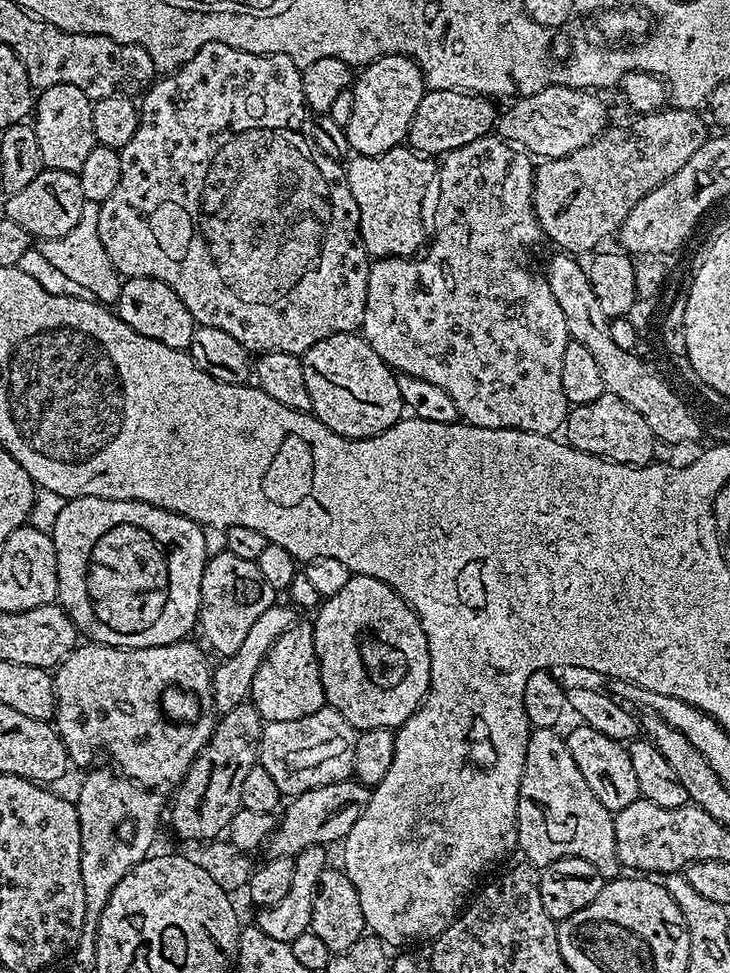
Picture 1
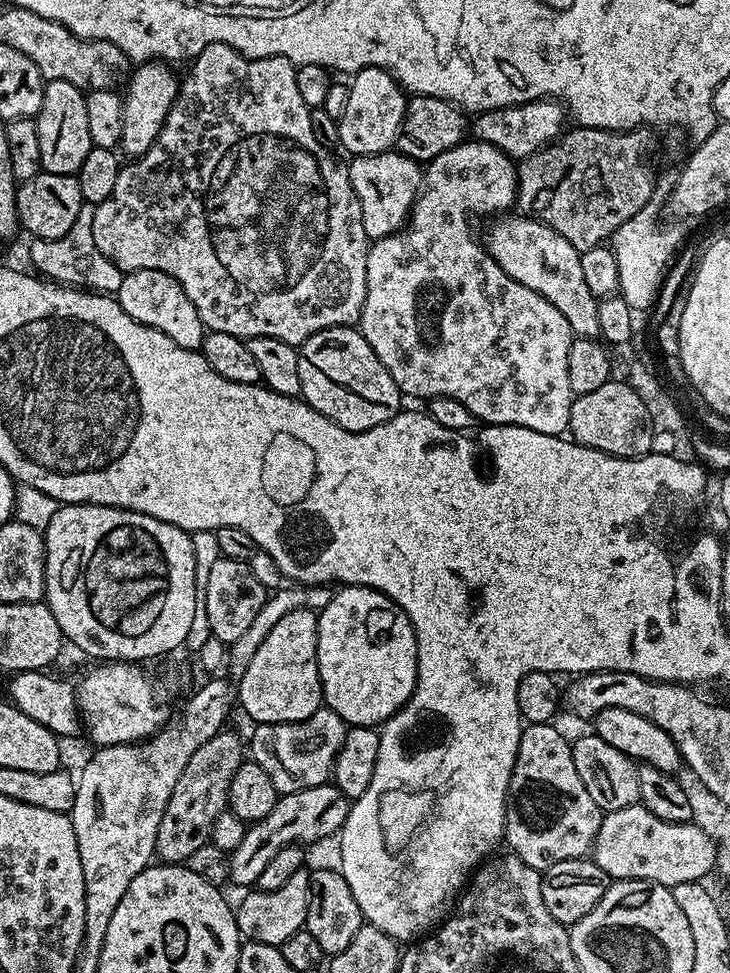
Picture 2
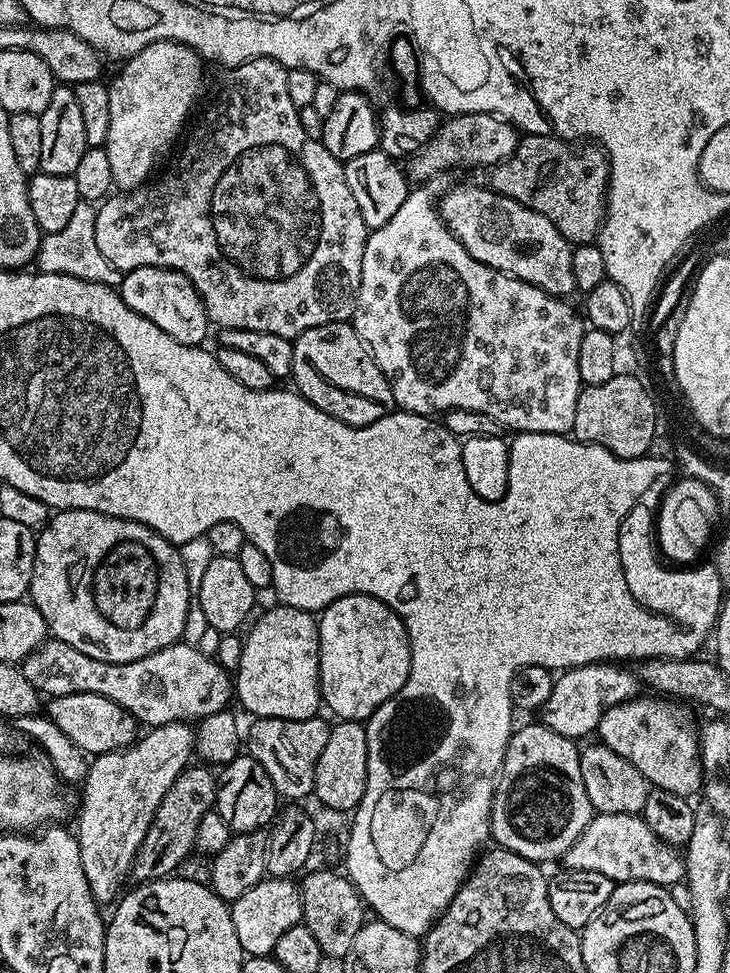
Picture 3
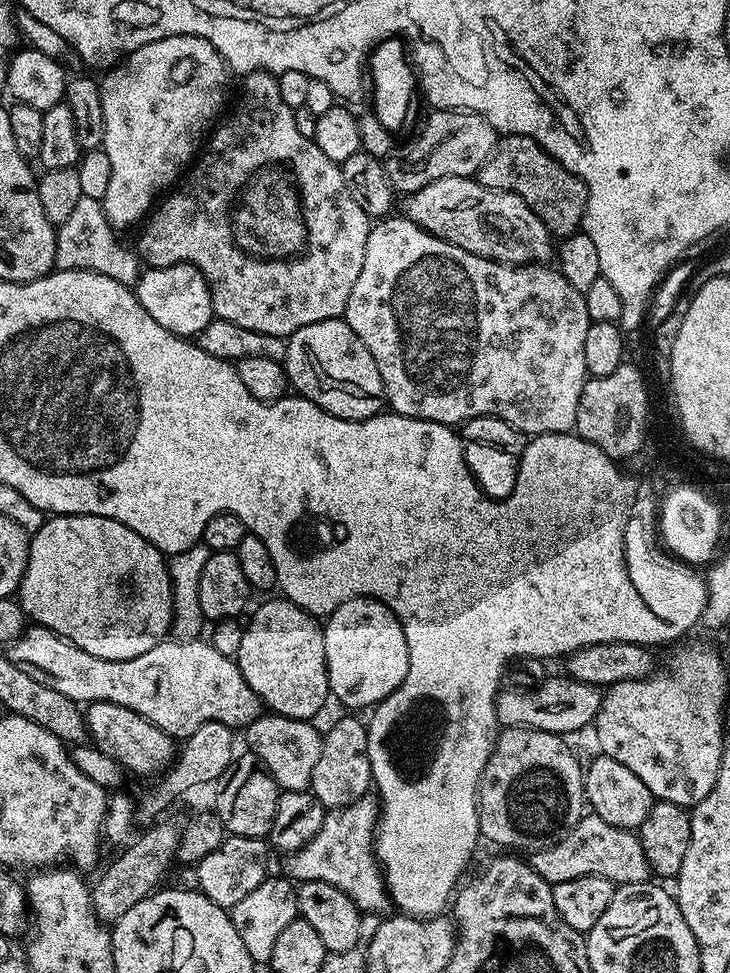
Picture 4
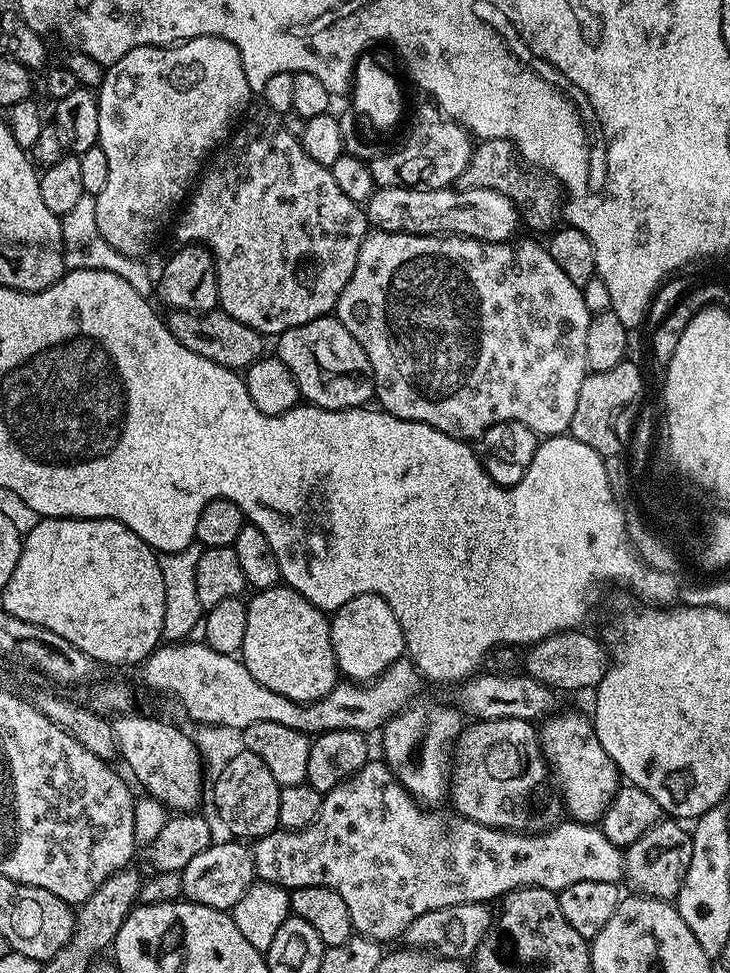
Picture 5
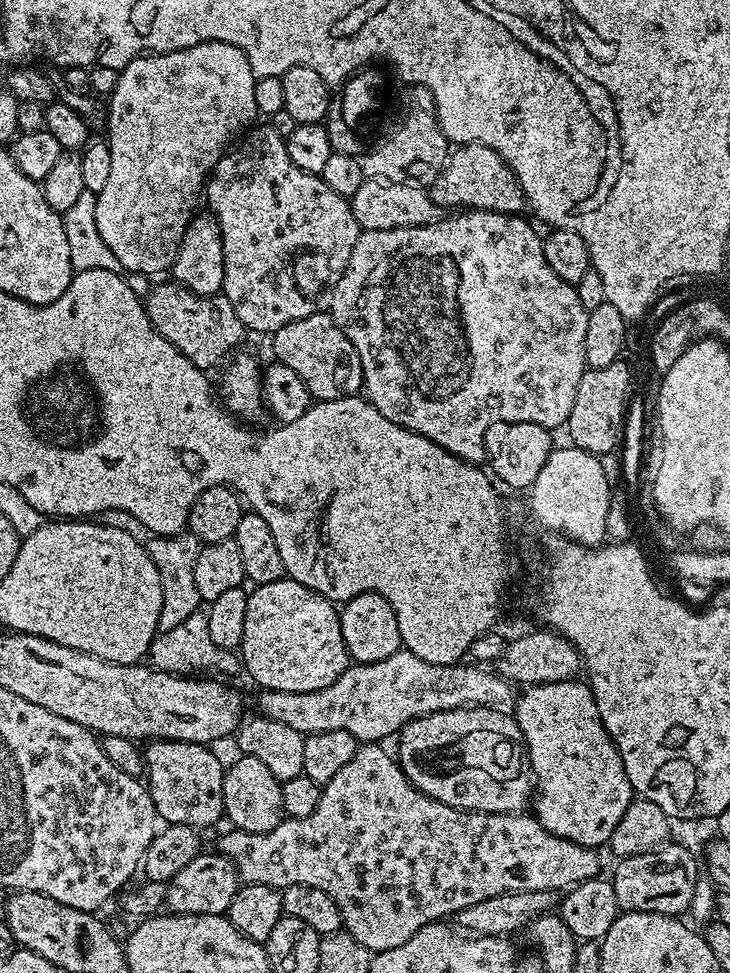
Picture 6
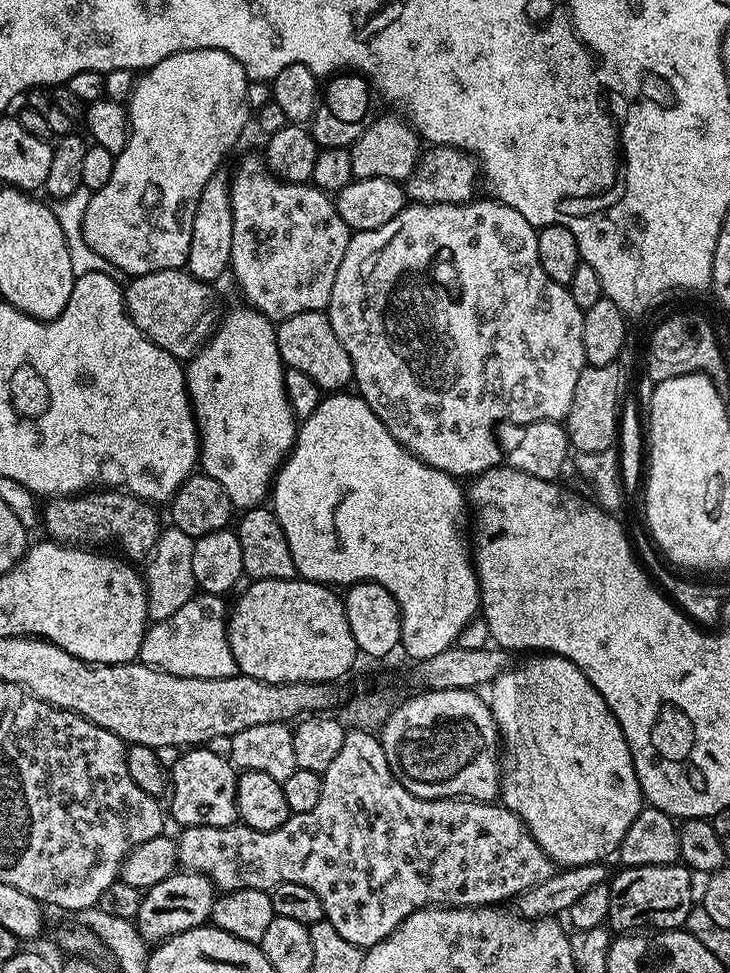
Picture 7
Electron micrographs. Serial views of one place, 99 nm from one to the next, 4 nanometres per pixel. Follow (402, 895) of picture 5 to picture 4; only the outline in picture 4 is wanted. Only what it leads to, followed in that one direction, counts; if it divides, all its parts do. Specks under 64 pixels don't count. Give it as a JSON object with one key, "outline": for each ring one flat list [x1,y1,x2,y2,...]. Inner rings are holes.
{"outline":[[372,794,362,796,341,808,327,809,318,834,314,834,314,838,310,838,310,842,306,842,306,846,302,846,297,852,287,853,283,857,283,871,296,882,317,880,338,886,338,890,349,896,361,913,387,913,390,897,374,851,376,821,379,818,380,806,377,797],[591,814,581,816,580,821,554,846,533,851,530,863,532,869,551,885,583,876,606,878,617,886,643,884,650,876,639,835,627,828,610,826,610,822,602,822,602,818]]}

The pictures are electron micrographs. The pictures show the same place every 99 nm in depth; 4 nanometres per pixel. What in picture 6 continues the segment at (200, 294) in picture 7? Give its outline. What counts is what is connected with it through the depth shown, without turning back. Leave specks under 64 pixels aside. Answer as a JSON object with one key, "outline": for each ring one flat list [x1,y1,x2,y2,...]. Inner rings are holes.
{"outline":[[175,282,151,285,144,300,144,309,158,334,170,342,194,366,205,370,212,370,216,363,219,365,227,352,235,353,244,340,246,329,243,322,234,314,234,306,230,306,223,294,215,296,199,296],[221,359,221,360,220,360],[220,360,220,361,219,361]]}

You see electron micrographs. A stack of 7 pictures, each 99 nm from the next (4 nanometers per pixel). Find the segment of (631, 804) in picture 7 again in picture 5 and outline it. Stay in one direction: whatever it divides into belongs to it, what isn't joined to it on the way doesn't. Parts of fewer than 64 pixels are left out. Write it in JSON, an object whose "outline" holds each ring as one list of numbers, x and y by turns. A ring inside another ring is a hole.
{"outline":[[562,712,543,721,539,729,540,748,571,819,597,823,622,787,622,777,610,754,602,750,591,719,576,712]]}

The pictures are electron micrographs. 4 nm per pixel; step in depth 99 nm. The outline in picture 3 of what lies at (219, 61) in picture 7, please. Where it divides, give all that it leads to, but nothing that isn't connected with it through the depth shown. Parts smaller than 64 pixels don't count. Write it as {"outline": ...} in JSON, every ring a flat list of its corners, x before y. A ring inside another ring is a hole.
{"outline":[[173,40,154,42,138,54,123,61,120,73,108,84,110,94,110,130,106,134,103,148,109,155,113,185,120,190,135,190,141,184,149,183,150,177,157,171,156,163,173,151,172,143,181,139,180,131,189,123,188,115,204,88,205,61,185,44,176,44]]}

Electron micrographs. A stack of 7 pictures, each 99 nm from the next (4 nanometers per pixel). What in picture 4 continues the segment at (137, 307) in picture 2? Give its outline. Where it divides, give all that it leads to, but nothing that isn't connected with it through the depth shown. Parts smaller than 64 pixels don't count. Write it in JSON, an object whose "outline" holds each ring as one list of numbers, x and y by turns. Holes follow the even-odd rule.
{"outline":[[193,264,145,267,137,275,134,291,142,310,146,310,146,314,150,314,150,318,154,318,158,326,166,326,166,330,170,330,175,336,199,337,200,331,214,318,208,283]]}

